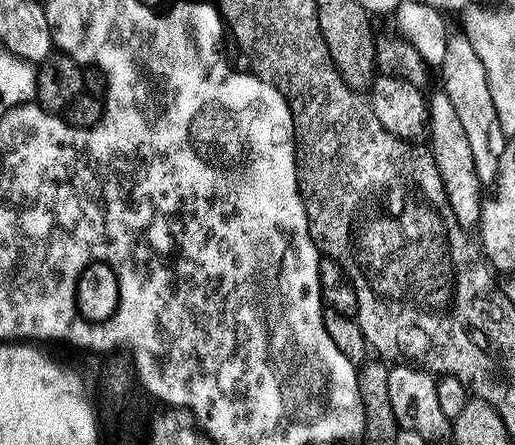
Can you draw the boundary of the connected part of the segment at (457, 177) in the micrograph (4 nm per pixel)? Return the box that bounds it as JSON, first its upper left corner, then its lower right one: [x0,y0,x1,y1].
[429,94,485,233]

